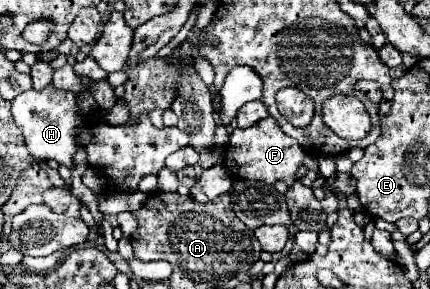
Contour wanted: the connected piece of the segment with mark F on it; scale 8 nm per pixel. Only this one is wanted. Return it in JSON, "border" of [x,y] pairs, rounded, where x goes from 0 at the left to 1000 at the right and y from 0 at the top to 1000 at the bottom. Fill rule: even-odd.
{"border":[[[616,405],[598,433],[579,446],[551,439],[533,467],[519,564],[537,592],[537,606],[551,619],[593,619],[593,626],[616,626],[630,640],[640,626],[663,626],[667,640],[681,640],[691,626],[691,585],[705,571],[709,543],[714,543],[709,516],[700,516],[700,502],[691,502],[681,474],[663,467],[635,405]]]}

